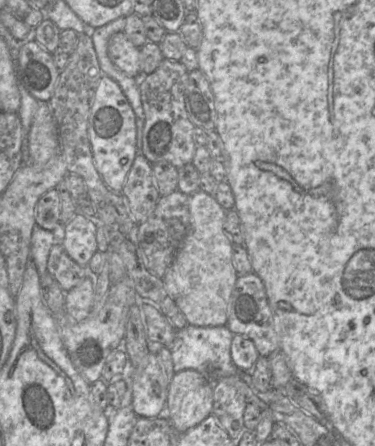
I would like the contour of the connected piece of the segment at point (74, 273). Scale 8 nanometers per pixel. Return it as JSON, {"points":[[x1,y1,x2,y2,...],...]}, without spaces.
{"points":[[62,243,52,246,47,261,47,271,64,292,68,292,87,278,86,267,82,267,72,260]]}

